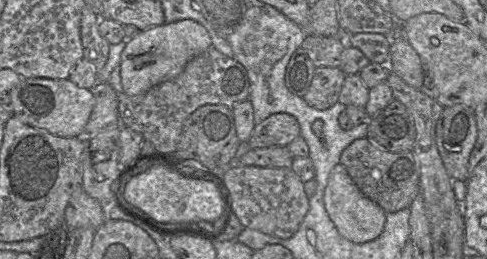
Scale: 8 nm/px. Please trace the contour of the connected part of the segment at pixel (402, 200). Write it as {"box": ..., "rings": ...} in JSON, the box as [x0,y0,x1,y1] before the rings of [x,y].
{"box":[340,138,420,214],"rings":[[[360,138],[343,150],[340,164],[345,167],[361,193],[380,206],[386,214],[409,209],[420,194],[419,166],[412,151],[388,152],[372,144],[367,138]]]}

